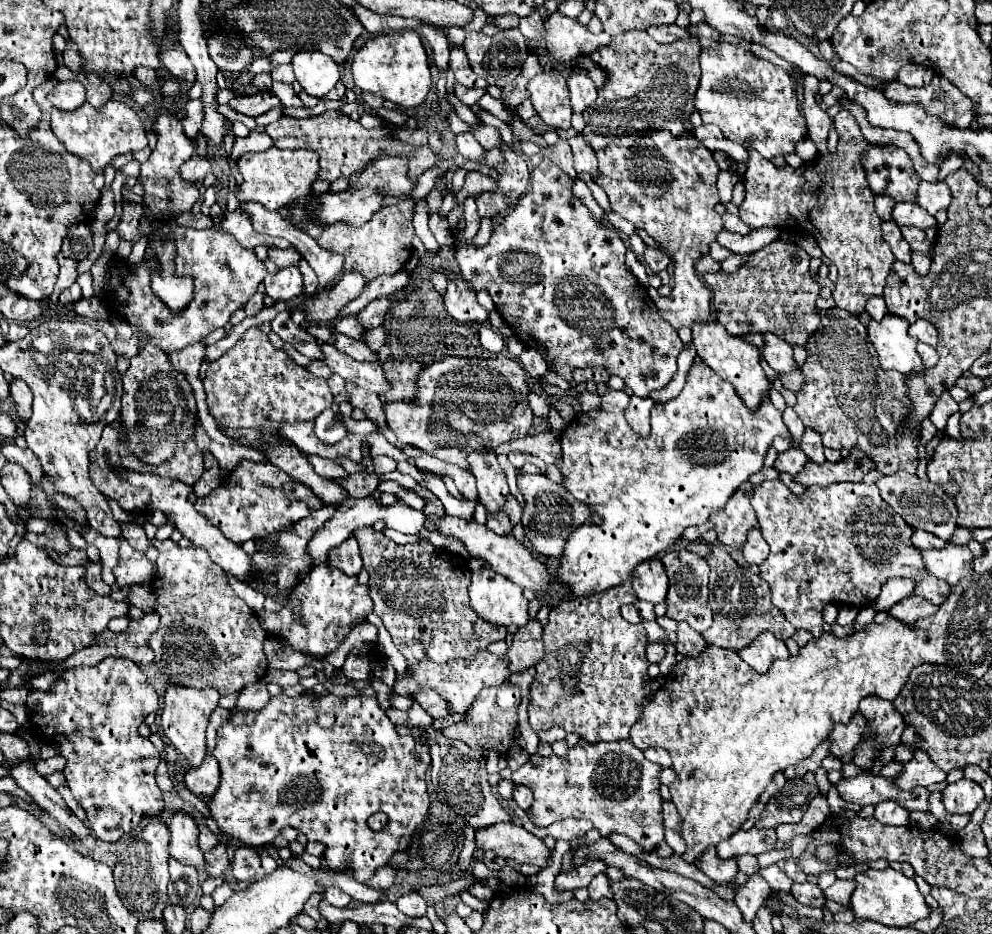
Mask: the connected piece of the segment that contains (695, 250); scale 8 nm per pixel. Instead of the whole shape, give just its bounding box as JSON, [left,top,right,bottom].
[596,130,724,328]

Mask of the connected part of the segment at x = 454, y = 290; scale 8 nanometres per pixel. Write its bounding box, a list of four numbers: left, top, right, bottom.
[444,272,488,326]

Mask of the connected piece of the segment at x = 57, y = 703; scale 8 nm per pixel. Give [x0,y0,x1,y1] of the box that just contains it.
[26,656,164,842]

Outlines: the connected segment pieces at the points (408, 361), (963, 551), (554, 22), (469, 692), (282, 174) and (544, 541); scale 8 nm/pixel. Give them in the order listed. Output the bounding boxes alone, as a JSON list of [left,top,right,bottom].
[[380,356,424,404],[922,542,974,586],[546,12,612,60],[394,648,510,714],[236,146,320,208],[518,472,592,558]]

